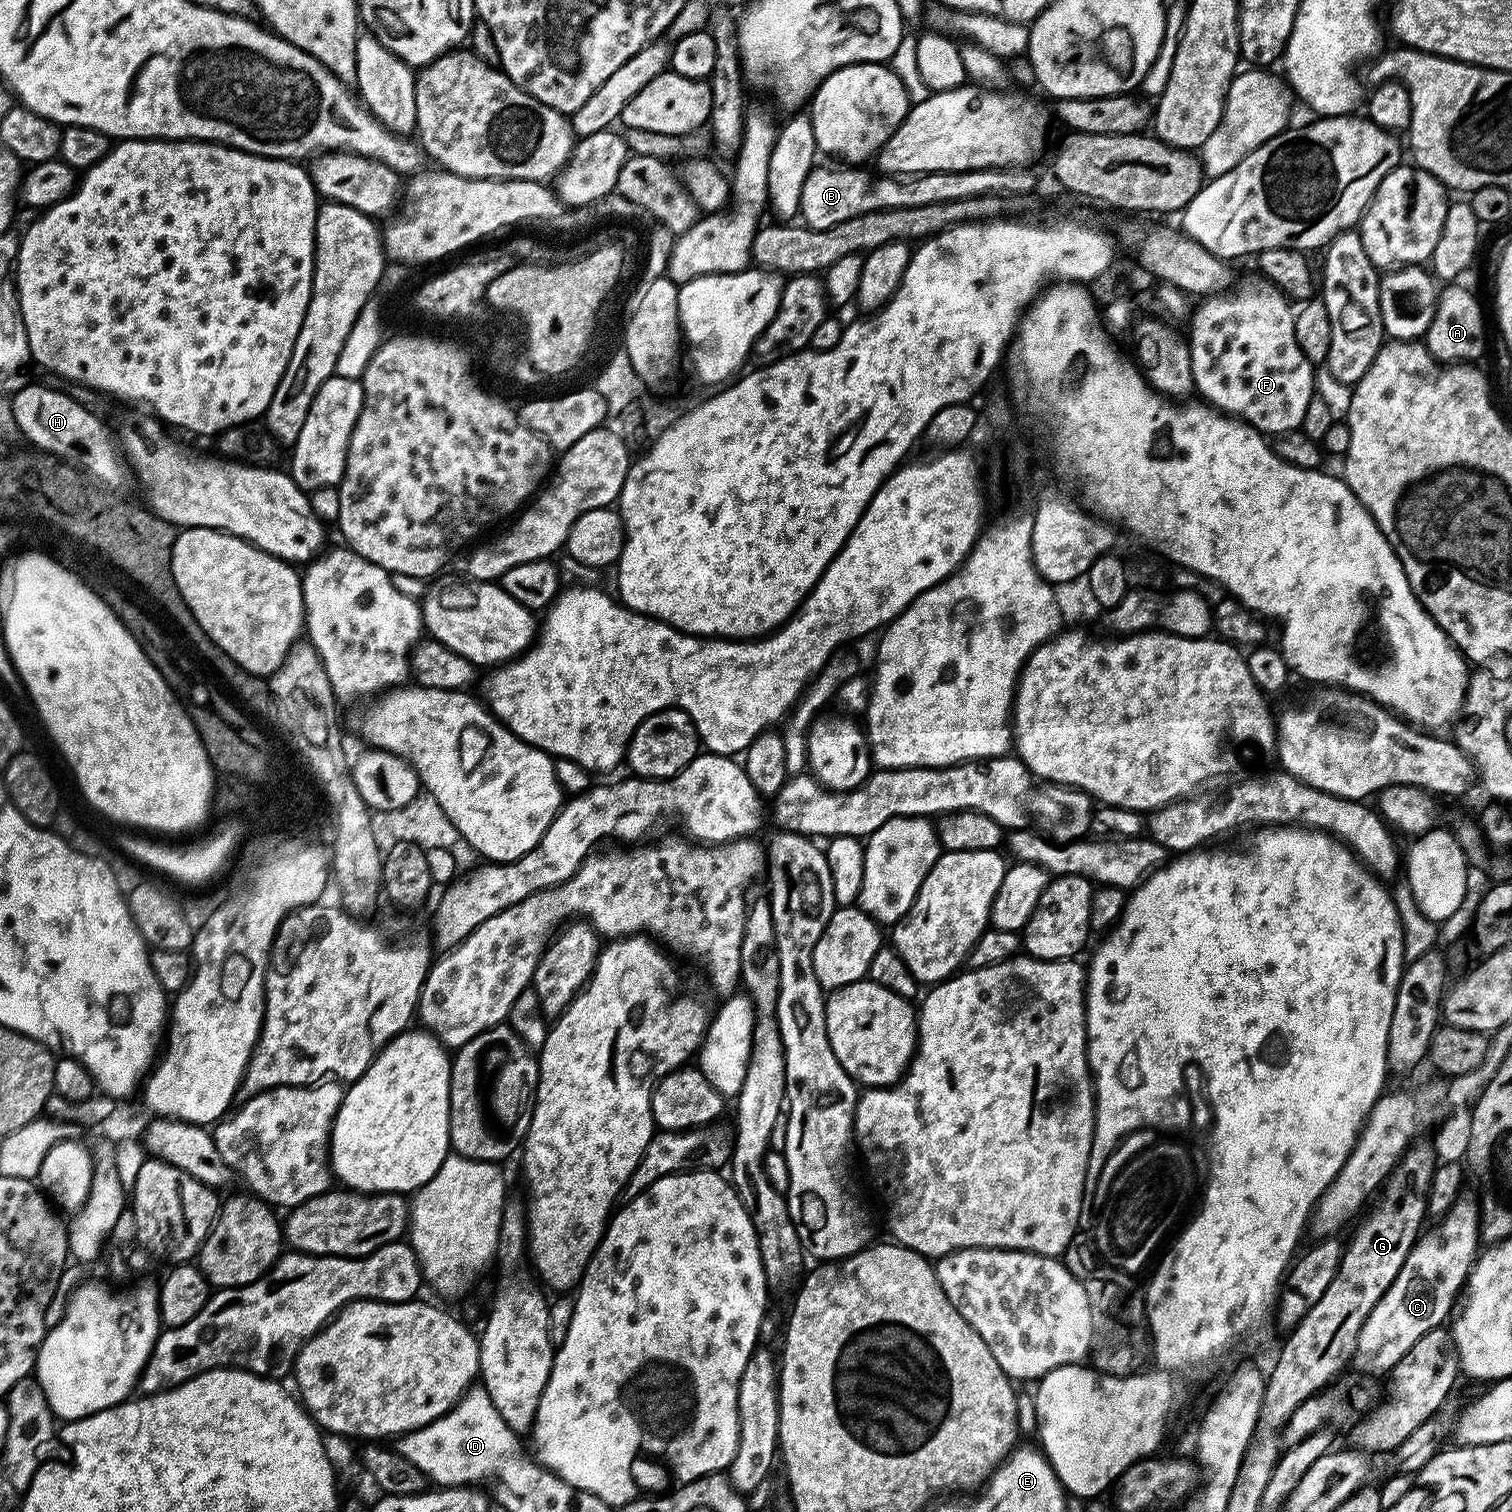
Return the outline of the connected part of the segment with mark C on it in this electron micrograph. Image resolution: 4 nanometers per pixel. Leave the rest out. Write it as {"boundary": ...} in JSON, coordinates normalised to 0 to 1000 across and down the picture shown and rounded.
{"boundary":[[[966,792],[949,811],[950,812],[948,815],[946,817],[942,817],[937,821],[930,835],[927,835],[927,840],[925,840],[925,845],[922,845],[919,853],[917,853],[911,864],[906,866],[897,888],[896,905],[897,902],[898,907],[905,907],[907,910],[913,910],[915,907],[915,909],[920,908],[923,901],[933,893],[933,890],[935,890],[935,888],[938,888],[940,882],[953,878],[958,872],[961,866],[964,864],[964,858],[971,849],[971,844],[974,842],[974,837],[976,835],[978,829],[980,825],[980,802],[977,794],[976,796],[974,794]]]}

